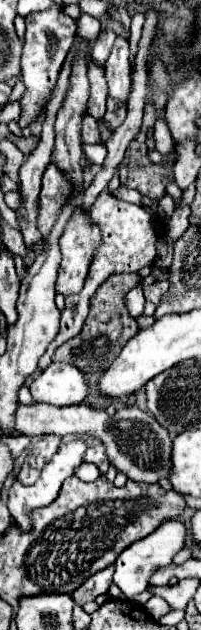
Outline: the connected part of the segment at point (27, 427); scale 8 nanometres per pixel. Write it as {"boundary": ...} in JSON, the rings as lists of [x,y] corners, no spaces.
{"boundary":[[[20,403],[16,413],[16,431],[20,435],[38,437],[38,435],[70,435],[70,433],[90,433],[96,435],[104,445],[106,453],[110,453],[110,463],[116,465],[118,471],[124,471],[134,481],[146,481],[156,483],[160,477],[166,477],[166,465],[170,463],[170,435],[158,421],[142,411],[140,407],[122,407],[114,415],[108,415],[102,409],[92,409],[88,405],[68,405],[68,407],[56,407],[48,403],[34,403],[24,405]]]}

